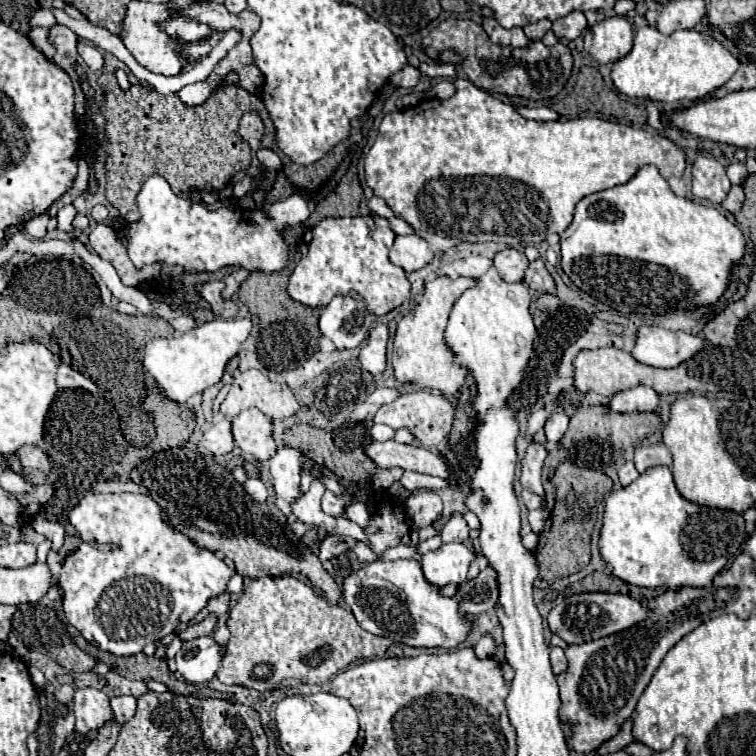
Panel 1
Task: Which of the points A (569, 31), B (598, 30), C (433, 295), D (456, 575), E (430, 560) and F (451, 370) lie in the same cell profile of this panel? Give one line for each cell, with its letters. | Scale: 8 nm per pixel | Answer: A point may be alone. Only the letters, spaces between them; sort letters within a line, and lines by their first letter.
A
B
C F
D E

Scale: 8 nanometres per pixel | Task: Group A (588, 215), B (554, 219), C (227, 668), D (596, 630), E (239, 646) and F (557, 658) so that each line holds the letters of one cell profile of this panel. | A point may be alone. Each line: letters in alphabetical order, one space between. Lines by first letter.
A
B
C E
D
F

